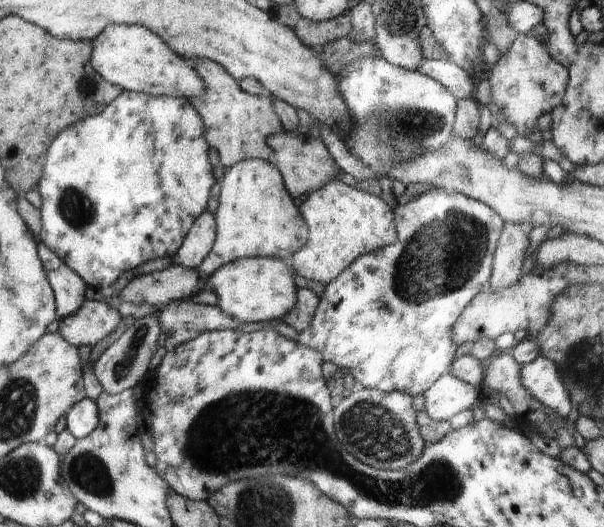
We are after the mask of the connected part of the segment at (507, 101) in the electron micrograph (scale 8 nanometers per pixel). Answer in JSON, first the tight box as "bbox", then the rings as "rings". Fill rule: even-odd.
{"bbox":[487,34,568,138],"rings":[[[518,34],[512,42],[510,49],[500,55],[499,60],[492,66],[489,66],[487,79],[491,85],[491,98],[497,110],[505,116],[508,123],[512,123],[516,128],[518,136],[531,138],[534,134],[534,127],[538,123],[538,117],[544,113],[552,113],[561,105],[565,97],[565,91],[568,87],[568,69],[558,62],[546,51],[538,39],[530,37],[528,34]]]}

